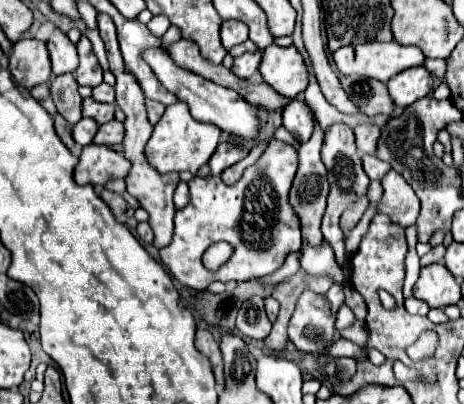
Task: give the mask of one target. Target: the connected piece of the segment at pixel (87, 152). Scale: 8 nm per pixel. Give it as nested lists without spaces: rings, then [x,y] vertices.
[[[88,144],[82,148],[80,162],[74,170],[76,184],[104,186],[112,178],[124,178],[130,170],[130,162],[110,146]]]

